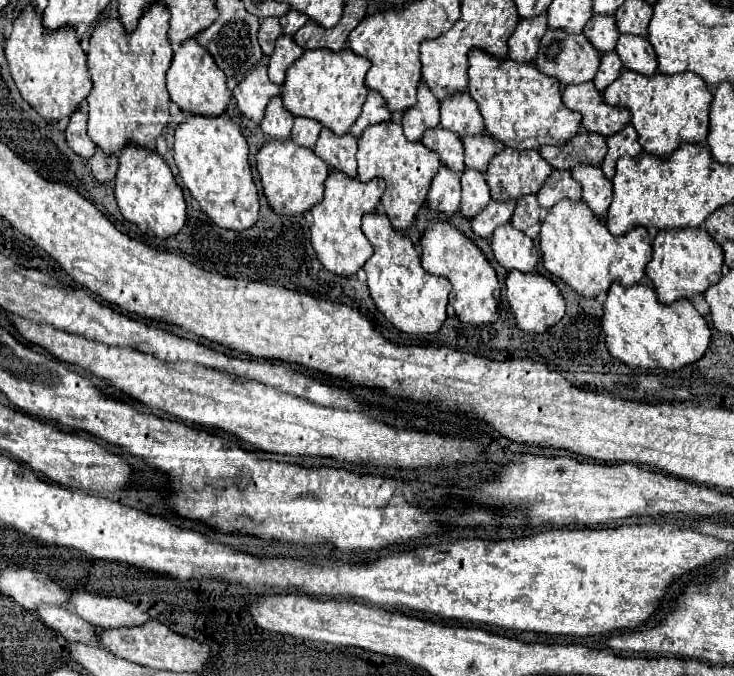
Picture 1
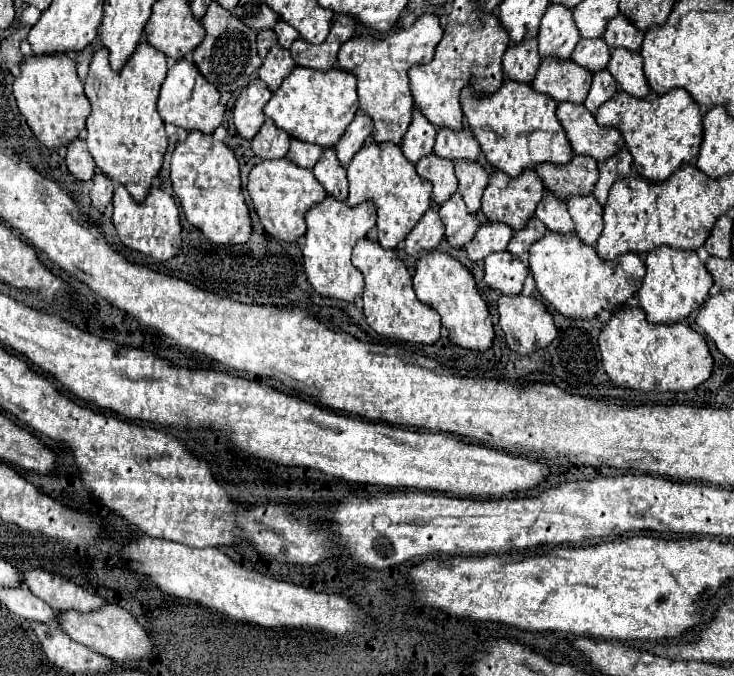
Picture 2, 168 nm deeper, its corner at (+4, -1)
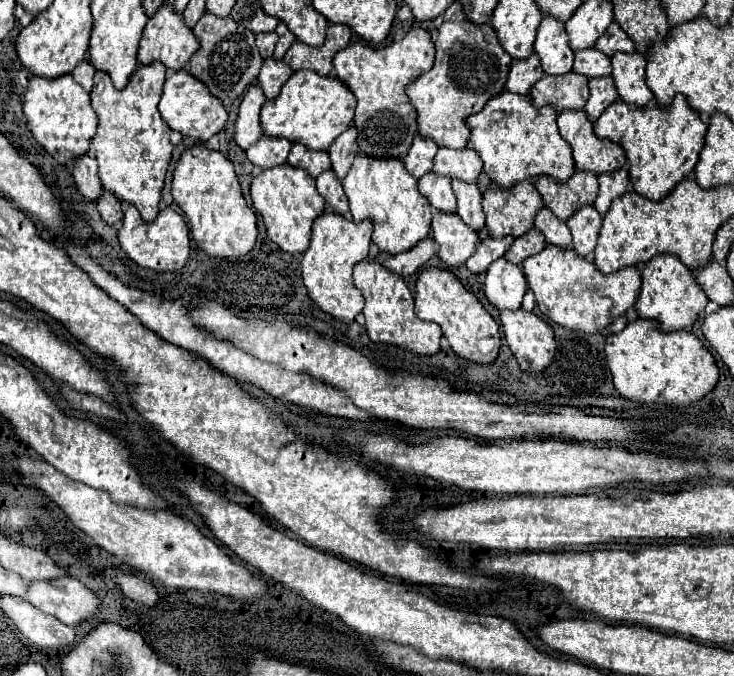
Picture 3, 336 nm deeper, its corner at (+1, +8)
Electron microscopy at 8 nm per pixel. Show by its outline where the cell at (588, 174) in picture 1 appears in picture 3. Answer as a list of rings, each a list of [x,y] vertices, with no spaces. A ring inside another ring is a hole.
[[[583,206],[581,210],[577,210],[577,214],[569,218],[567,226],[573,236],[573,250],[583,258],[589,256],[597,244],[597,236],[601,230],[601,216],[597,214],[595,206]]]

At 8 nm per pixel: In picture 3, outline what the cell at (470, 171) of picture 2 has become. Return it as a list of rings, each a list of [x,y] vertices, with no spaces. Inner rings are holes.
[[[451,182],[453,192],[457,196],[457,216],[475,232],[485,226],[485,214],[481,210],[481,192],[477,184],[465,186],[465,182]]]

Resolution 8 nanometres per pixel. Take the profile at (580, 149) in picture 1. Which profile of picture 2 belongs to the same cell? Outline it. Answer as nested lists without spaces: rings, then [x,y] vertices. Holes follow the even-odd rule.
[[[574,155],[566,165],[540,163],[536,173],[548,191],[554,191],[560,199],[570,195],[588,195],[598,181],[598,163],[590,155]]]

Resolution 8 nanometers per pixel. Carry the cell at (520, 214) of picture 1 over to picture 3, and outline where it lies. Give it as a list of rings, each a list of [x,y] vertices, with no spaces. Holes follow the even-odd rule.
[[[533,228],[533,230],[529,230],[529,234],[525,234],[513,242],[513,246],[507,250],[505,258],[509,262],[521,264],[525,258],[539,254],[543,248],[545,248],[545,240],[541,238],[541,232],[537,228]]]

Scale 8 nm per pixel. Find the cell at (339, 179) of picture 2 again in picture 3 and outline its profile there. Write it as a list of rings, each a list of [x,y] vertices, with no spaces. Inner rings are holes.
[[[325,170],[325,174],[321,174],[321,178],[317,178],[317,192],[325,198],[325,204],[329,210],[333,210],[335,214],[347,216],[349,202],[343,194],[341,180],[333,174],[333,170]]]

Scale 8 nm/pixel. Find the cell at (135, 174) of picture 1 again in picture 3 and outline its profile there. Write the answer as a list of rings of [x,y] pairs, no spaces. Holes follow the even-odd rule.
[[[125,206],[123,226],[119,230],[119,242],[123,252],[141,268],[149,268],[155,272],[177,272],[185,266],[189,258],[189,228],[183,218],[169,206],[161,208],[155,222],[143,222],[143,218],[133,210],[133,206]]]

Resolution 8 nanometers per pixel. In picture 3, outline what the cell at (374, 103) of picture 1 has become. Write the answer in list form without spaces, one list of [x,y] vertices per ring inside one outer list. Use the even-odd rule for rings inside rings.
[[[351,126],[327,150],[329,158],[331,158],[331,168],[339,180],[345,178],[345,174],[349,172],[349,168],[353,164],[353,158],[357,156],[355,138],[357,138],[357,130],[355,130],[355,126]]]

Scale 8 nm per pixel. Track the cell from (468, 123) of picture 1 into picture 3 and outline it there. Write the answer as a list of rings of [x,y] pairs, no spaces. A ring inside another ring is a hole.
[[[439,148],[433,172],[439,176],[447,176],[451,180],[475,182],[481,174],[481,158],[477,158],[477,152],[473,148],[465,148],[459,152]]]

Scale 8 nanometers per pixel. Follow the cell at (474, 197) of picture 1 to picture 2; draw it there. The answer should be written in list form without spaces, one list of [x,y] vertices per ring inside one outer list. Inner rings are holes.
[[[456,191],[448,201],[440,205],[440,215],[446,225],[444,237],[450,241],[452,247],[466,245],[474,237],[474,231],[480,225],[476,213],[468,211],[460,191]]]

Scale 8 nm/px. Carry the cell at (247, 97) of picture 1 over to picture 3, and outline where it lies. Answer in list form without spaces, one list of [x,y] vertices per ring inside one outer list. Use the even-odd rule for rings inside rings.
[[[253,84],[239,106],[239,116],[235,120],[235,142],[241,150],[249,150],[263,134],[259,126],[259,110],[265,104],[265,96],[261,94],[259,86]]]

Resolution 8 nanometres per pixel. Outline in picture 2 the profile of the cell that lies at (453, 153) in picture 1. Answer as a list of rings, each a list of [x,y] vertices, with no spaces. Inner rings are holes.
[[[432,153],[424,155],[416,163],[416,169],[418,169],[418,175],[432,181],[432,185],[434,185],[432,199],[438,205],[444,203],[458,189],[458,179],[454,175],[454,161],[450,161],[446,157],[438,157]]]

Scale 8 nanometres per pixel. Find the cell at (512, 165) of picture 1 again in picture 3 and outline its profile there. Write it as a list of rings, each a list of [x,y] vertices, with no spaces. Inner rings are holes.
[[[521,182],[513,190],[489,186],[483,194],[483,212],[491,238],[519,238],[533,228],[535,214],[541,210],[541,196],[531,182]]]

